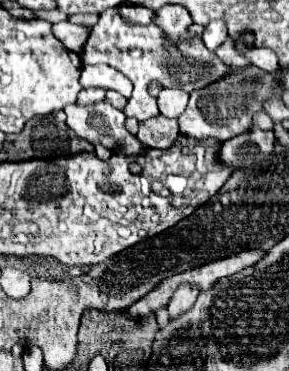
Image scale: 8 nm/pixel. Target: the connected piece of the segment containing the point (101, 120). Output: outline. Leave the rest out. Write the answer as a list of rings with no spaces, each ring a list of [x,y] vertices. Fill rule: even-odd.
[[[96,102],[92,106],[66,106],[64,108],[66,112],[66,124],[82,138],[90,140],[92,144],[94,142],[102,142],[106,144],[106,148],[110,148],[112,152],[122,152],[126,156],[136,156],[136,154],[142,154],[144,152],[144,146],[136,140],[136,136],[128,134],[128,130],[124,128],[124,114],[120,110],[116,110],[112,104],[108,102]],[[116,142],[122,144],[122,148],[116,146]]]

